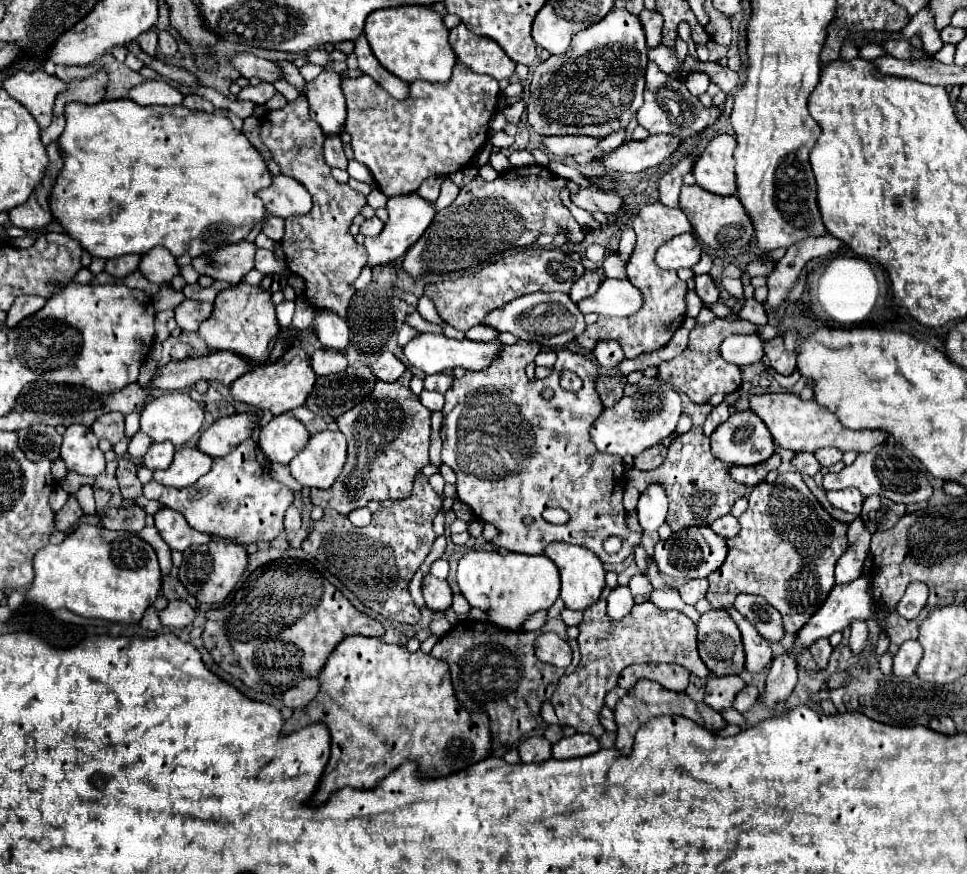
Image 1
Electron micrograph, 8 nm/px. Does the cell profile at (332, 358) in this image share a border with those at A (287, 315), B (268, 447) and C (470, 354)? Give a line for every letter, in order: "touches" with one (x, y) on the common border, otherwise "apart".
A: apart
B: apart
C: apart

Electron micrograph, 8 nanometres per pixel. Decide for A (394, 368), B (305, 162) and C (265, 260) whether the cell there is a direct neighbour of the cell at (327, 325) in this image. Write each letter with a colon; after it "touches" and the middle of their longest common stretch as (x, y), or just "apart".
A: apart
B: touches (331, 312)
C: apart

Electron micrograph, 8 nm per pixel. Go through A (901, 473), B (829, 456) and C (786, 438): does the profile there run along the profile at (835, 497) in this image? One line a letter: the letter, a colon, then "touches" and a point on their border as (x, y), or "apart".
A: touches (847, 487)
B: apart
C: apart

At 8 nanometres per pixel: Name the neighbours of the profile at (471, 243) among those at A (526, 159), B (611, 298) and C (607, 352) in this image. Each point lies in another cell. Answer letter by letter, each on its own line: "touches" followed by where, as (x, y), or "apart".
A: touches (523, 166)
B: apart
C: apart

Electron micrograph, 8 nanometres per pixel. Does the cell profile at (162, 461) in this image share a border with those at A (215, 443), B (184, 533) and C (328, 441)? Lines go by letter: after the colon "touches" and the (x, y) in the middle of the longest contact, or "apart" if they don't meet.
A: apart
B: apart
C: apart

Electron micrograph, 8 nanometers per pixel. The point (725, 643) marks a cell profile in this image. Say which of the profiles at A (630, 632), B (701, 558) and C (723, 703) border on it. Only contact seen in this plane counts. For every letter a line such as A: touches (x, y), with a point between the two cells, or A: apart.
A: touches (698, 651)
B: apart
C: touches (724, 676)

